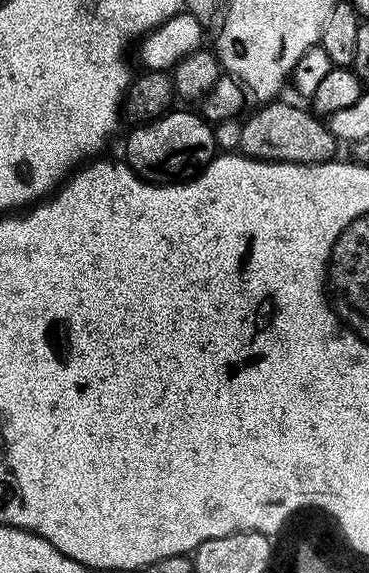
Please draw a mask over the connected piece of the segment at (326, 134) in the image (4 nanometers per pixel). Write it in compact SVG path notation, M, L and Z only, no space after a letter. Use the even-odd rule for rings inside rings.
M270 100L256 107L257 111L241 122L239 150L246 158L264 162L290 162L314 166L338 157L339 139L312 109L292 106L282 100Z

